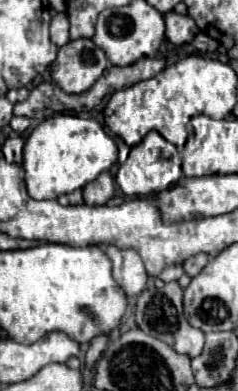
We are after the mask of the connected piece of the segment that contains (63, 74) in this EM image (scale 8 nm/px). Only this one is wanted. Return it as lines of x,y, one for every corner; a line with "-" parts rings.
77,39
59,47
51,77
65,93
83,93
101,77
105,67
105,53
91,39

